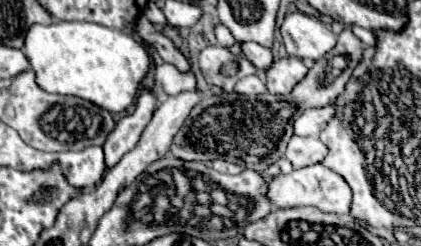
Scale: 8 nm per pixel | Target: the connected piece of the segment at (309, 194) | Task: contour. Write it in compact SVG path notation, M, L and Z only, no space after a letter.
M323 164L305 166L301 170L293 170L291 174L279 174L269 184L269 202L277 208L293 208L293 206L313 206L331 214L347 216L351 206L351 188L347 182L335 174L333 170L325 168Z

